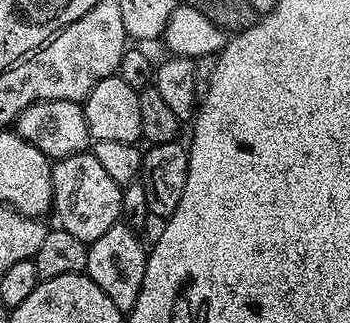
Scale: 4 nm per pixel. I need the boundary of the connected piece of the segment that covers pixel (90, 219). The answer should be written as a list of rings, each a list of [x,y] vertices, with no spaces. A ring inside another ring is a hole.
[[[91,153],[68,155],[53,163],[53,205],[52,214],[57,214],[60,230],[79,237],[79,241],[94,243],[111,225],[122,218],[122,184],[111,181],[111,176],[103,170],[103,165],[95,161]]]

